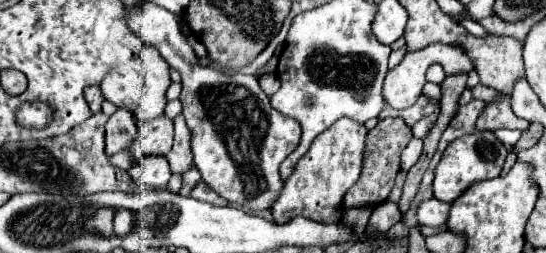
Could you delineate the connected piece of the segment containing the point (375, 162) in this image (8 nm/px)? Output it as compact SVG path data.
M385 118L379 120L377 126L373 130L369 130L367 140L365 140L365 152L363 152L363 170L361 170L361 178L355 182L355 186L345 194L343 204L345 206L375 206L385 202L385 198L389 196L393 184L395 184L395 176L401 168L399 158L403 148L407 146L407 142L413 138L411 128L405 124L403 118Z

